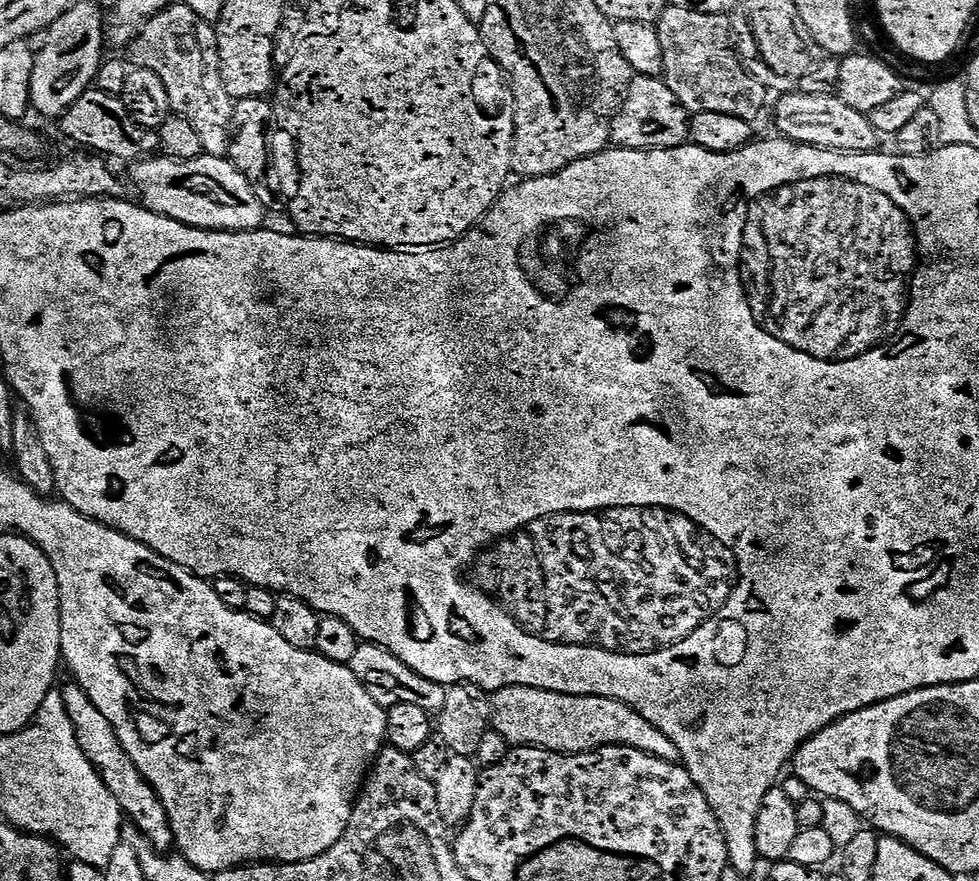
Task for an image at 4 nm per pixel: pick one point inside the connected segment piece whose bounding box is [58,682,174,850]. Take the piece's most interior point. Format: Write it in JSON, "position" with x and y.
{"position":[96,738]}

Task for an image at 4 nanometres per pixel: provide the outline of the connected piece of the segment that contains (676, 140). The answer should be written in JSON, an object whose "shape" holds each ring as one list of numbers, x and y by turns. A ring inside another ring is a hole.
{"shape":[[652,74,633,75,616,117,611,143,617,148,683,148,689,143,690,113,663,79]]}

